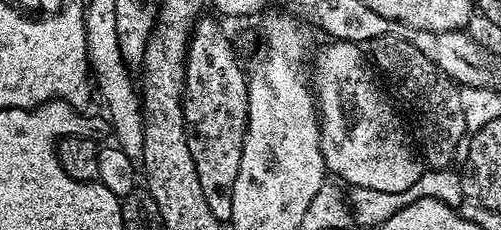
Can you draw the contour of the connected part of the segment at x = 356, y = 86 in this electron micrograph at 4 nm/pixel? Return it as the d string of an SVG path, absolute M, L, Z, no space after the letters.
M332 41L316 55L316 75L314 71L314 98L320 117L320 148L324 166L340 179L348 182L349 188L374 189L380 193L400 194L408 190L426 171L421 156L408 144L404 132L401 112L394 106L385 88L376 84L377 76L359 46L354 43Z

